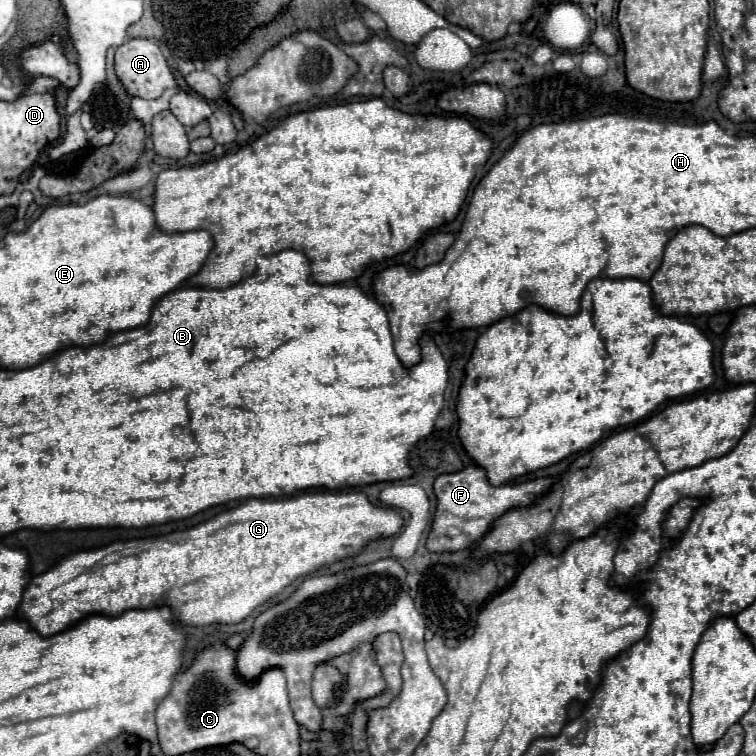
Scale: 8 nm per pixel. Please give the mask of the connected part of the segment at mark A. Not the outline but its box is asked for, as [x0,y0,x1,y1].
[116,38,178,98]

